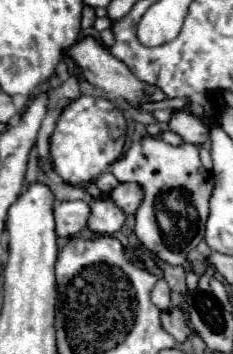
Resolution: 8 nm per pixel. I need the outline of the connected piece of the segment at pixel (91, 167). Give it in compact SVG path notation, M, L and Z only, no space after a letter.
M79 96L61 112L51 136L53 170L67 184L93 182L123 154L125 134L127 122L121 110L111 100L99 96Z

